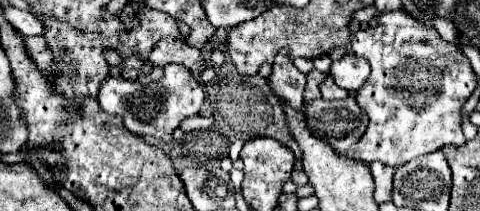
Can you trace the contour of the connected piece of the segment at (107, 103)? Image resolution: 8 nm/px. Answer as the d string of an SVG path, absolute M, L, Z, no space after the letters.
M166 65L160 81L140 83L118 77L108 77L98 93L98 105L116 117L122 117L126 129L138 137L156 137L162 143L172 143L172 133L186 117L196 115L204 103L204 89L198 79L182 65Z

